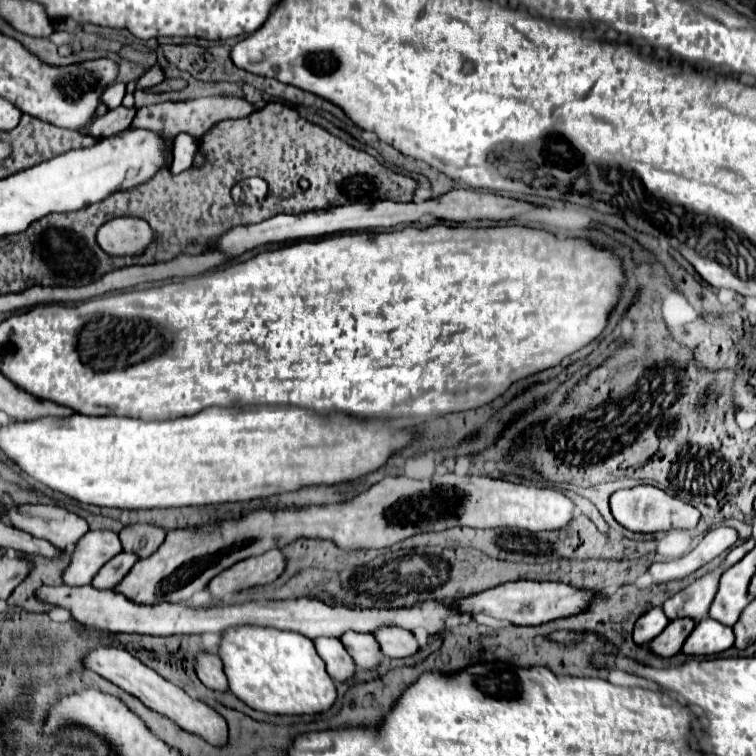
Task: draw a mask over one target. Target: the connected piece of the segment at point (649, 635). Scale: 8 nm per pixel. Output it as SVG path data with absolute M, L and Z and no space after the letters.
M660 607L650 609L648 613L644 613L636 625L634 625L634 633L632 639L636 645L646 645L648 641L652 641L656 635L662 633L662 629L668 625L668 619L664 615L664 611Z

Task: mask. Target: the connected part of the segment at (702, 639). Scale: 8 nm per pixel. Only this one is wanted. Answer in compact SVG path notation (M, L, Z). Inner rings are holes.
M702 619L694 625L692 633L688 635L686 643L682 645L682 653L704 657L704 655L716 655L734 645L734 633L732 627L726 627L714 619Z

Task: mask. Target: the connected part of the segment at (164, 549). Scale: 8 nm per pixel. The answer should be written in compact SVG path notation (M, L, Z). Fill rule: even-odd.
M284 509L284 511L256 511L236 521L216 523L208 529L192 531L170 531L160 545L160 549L148 557L140 559L130 573L118 583L116 591L124 593L130 601L138 605L160 605L160 603L184 603L196 591L202 591L212 577L220 571L232 567L234 563L248 559L252 555L262 555L268 549L284 547L298 537L312 539L332 539L334 531L324 531L324 509Z

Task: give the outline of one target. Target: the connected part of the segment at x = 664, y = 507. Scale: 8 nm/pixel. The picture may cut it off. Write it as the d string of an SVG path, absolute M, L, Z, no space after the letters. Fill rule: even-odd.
M638 485L634 489L616 491L610 497L610 509L612 509L614 519L622 527L630 531L638 531L638 533L658 533L658 531L668 531L672 527L674 529L694 529L700 521L700 511L696 507L676 497L670 497L668 493L652 485Z

